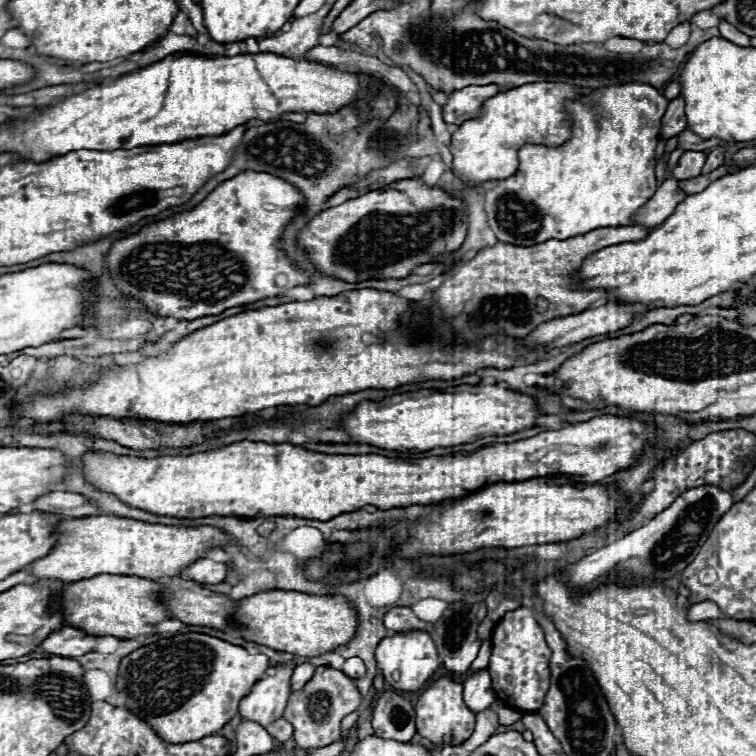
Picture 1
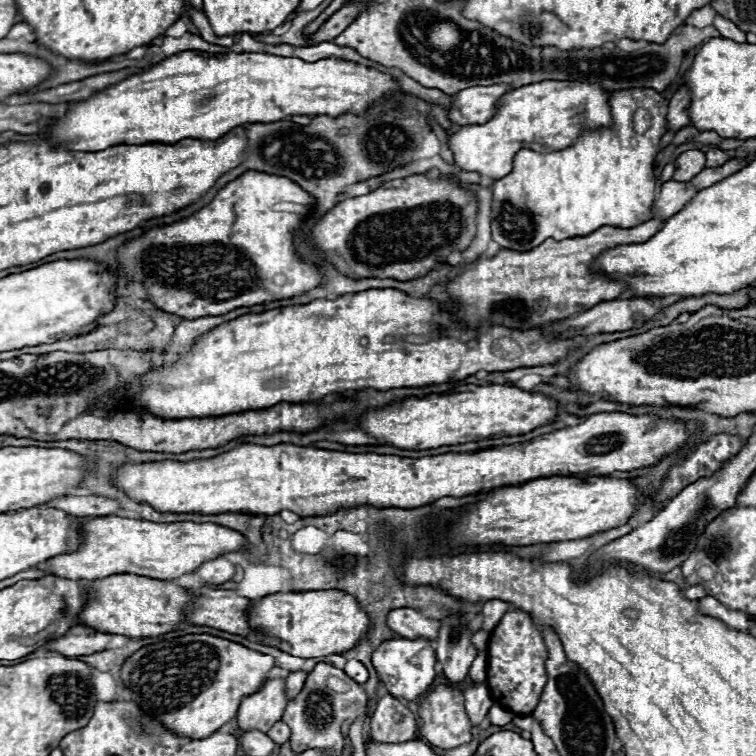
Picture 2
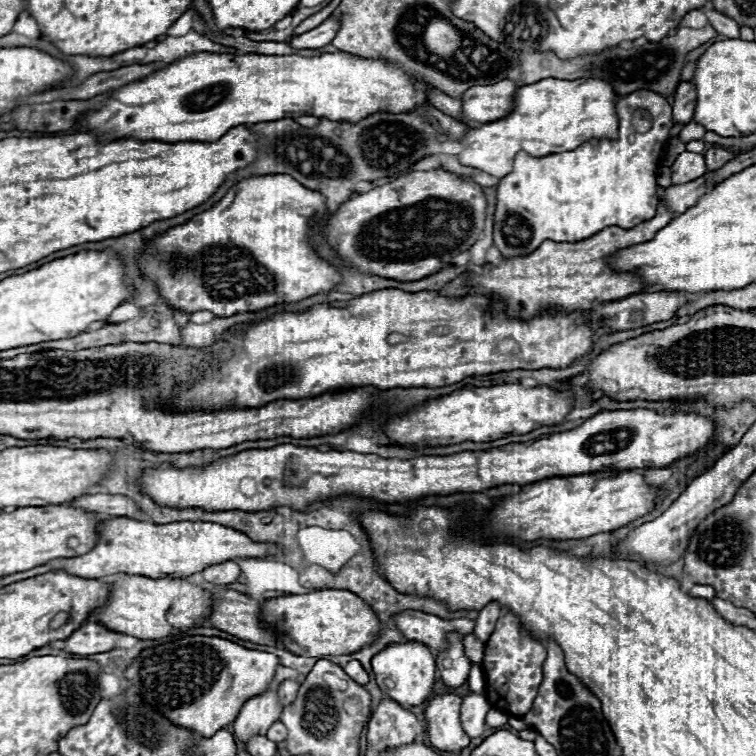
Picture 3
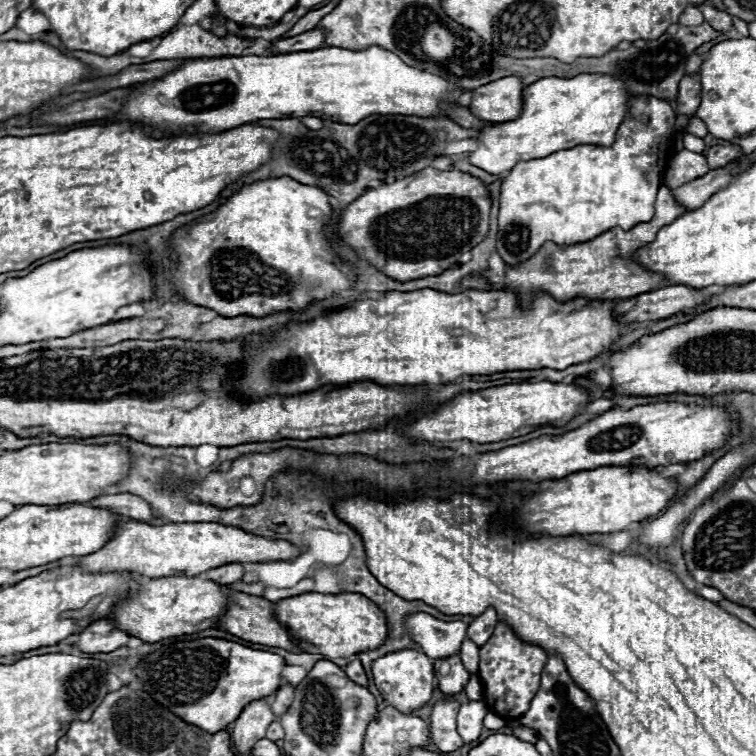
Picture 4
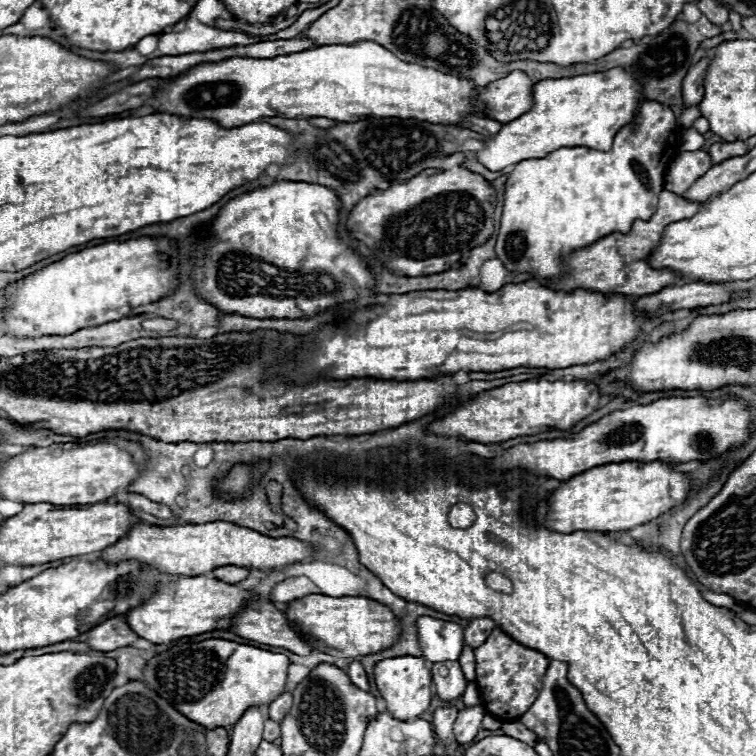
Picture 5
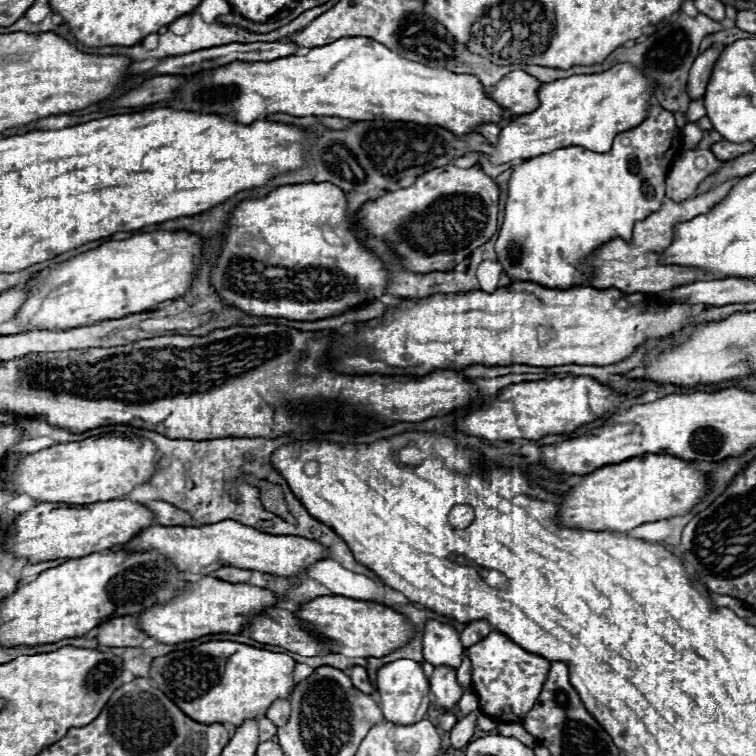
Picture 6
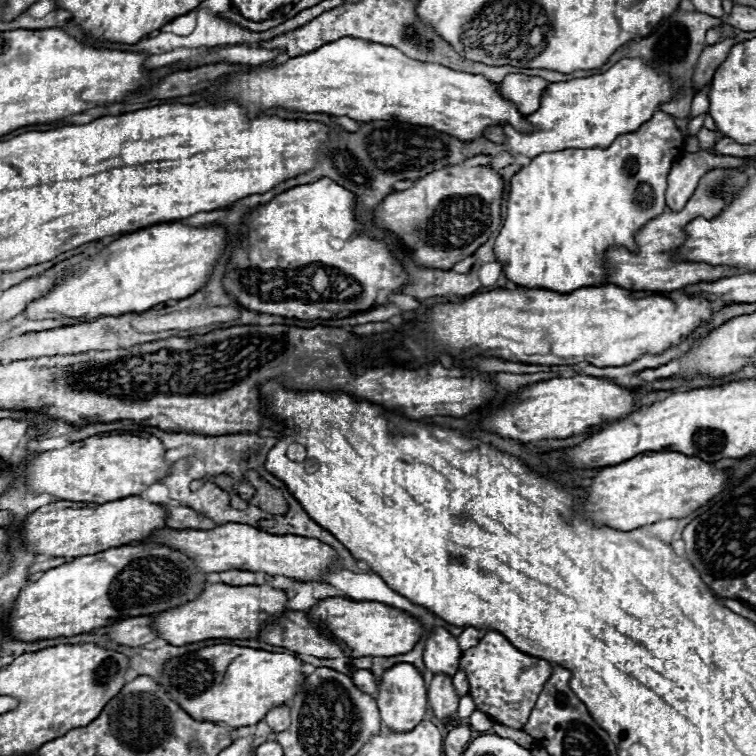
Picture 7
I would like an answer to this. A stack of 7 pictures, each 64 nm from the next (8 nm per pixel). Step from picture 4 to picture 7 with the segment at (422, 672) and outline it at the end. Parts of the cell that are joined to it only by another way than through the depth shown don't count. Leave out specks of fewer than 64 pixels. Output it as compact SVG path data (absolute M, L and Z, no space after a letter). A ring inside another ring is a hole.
M406 662L394 664L392 668L388 668L380 678L376 702L378 702L378 708L380 708L382 724L386 728L396 730L396 732L404 732L404 730L412 730L416 724L420 724L424 714L426 714L428 698L426 698L424 678L418 672L418 668L414 668L412 664L406 664Z

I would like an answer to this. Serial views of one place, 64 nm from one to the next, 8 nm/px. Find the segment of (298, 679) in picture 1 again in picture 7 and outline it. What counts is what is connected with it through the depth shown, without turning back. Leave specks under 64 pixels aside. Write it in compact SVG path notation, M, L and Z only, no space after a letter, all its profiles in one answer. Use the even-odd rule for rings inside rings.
M274 706L264 718L274 732L284 732L290 726L290 706Z

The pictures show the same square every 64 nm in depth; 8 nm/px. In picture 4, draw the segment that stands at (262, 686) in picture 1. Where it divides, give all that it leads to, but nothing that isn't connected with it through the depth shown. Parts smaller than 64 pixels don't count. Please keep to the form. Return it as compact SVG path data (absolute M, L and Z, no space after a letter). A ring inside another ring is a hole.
M262 698L250 702L238 720L232 726L232 742L234 742L234 752L238 754L250 754L252 746L266 736L266 728L276 720L272 708L272 700Z

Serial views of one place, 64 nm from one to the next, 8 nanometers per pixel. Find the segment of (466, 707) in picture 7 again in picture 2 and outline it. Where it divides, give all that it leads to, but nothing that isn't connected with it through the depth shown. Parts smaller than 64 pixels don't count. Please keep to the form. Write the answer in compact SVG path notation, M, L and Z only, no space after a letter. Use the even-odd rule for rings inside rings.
M482 650L476 656L476 660L472 662L472 666L470 666L470 678L474 682L482 682L484 680L484 676L486 676L486 662L488 662L488 654L486 654L486 650Z

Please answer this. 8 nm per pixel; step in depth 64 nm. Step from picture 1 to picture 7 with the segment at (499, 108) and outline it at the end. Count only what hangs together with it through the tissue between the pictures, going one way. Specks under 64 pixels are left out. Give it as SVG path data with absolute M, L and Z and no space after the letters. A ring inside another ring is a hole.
M624 58L604 74L552 82L542 94L542 106L534 114L526 116L534 130L520 132L506 124L504 148L510 156L522 154L528 158L566 148L608 148L616 136L634 132L650 120L656 106L676 96L678 86L678 80L658 74L638 58Z

